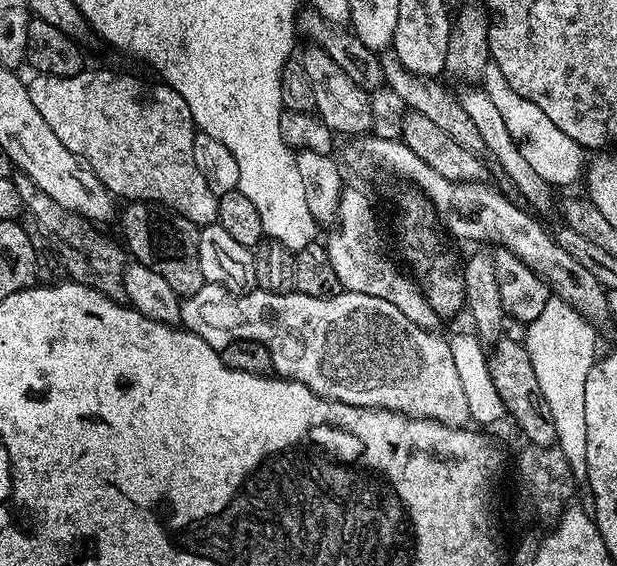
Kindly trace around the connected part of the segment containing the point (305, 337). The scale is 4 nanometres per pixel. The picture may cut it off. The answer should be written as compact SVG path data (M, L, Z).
M205 283L195 294L182 299L181 324L203 338L207 346L218 350L237 340L254 340L267 346L276 375L299 382L328 400L360 408L389 408L416 420L434 420L452 428L464 428L470 423L467 397L455 370L455 358L451 358L448 339L411 322L391 302L344 290L331 296L308 296L296 290L252 291L237 297L236 291L222 284Z

